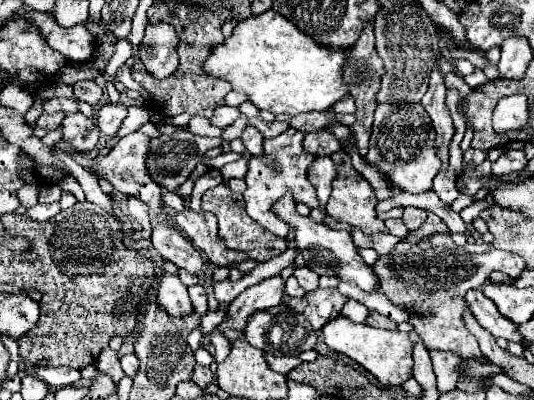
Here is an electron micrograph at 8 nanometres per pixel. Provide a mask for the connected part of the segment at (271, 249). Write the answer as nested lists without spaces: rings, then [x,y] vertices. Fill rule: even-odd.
[[[220,184],[202,196],[202,208],[212,212],[218,218],[218,236],[224,240],[226,248],[244,252],[254,262],[266,262],[278,254],[282,254],[288,248],[286,238],[280,238],[276,234],[270,234],[266,228],[262,228],[258,222],[254,222],[244,208],[244,198],[238,192],[232,192],[226,184]]]

